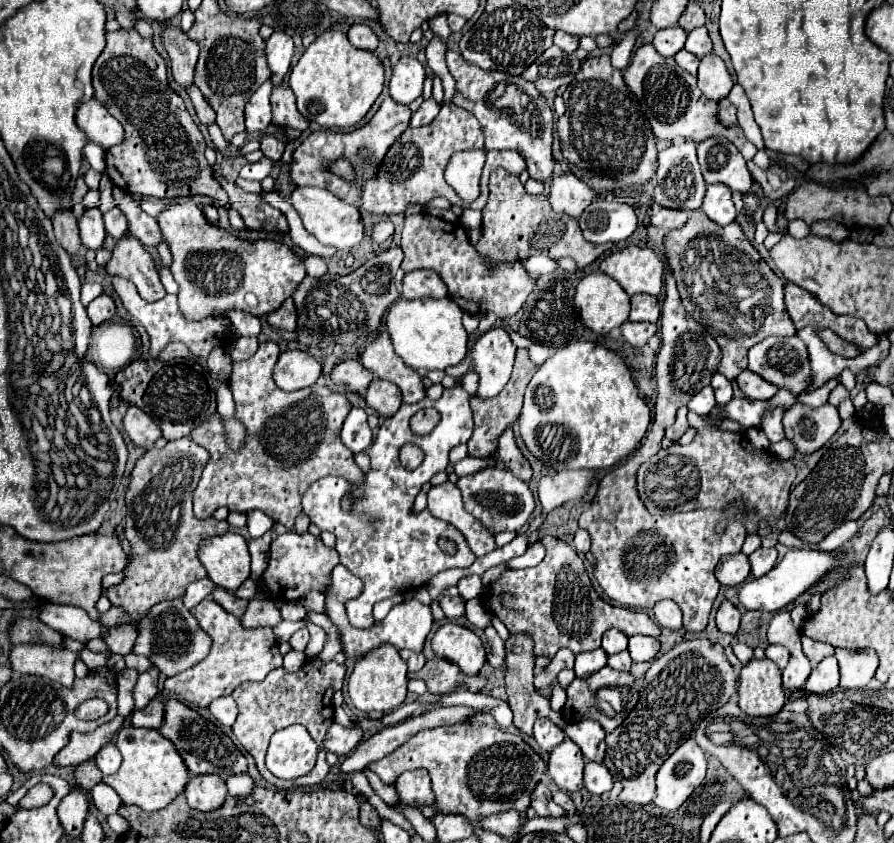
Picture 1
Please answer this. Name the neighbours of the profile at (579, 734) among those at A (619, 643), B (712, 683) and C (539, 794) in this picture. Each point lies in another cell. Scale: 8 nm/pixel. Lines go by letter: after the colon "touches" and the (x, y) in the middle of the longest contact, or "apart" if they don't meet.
A: apart
B: touches (604, 749)
C: apart

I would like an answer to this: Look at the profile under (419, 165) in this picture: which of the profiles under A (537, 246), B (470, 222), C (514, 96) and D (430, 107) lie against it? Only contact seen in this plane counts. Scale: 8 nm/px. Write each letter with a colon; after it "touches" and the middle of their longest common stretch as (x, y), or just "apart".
A: touches (488, 181)
B: touches (473, 209)
C: touches (475, 117)
D: touches (429, 122)

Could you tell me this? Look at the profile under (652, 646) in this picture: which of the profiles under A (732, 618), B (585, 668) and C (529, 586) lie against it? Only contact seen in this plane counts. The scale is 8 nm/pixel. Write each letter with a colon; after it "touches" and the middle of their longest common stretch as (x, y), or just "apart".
A: apart
B: apart
C: touches (644, 635)

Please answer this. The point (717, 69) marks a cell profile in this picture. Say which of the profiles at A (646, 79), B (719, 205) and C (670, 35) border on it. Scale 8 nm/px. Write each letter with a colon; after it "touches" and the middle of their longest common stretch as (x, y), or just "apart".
A: touches (703, 93)
B: apart
C: apart

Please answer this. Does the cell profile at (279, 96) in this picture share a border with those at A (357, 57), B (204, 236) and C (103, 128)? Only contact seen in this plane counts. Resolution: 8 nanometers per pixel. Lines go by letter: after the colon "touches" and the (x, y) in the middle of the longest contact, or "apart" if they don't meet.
A: touches (296, 103)
B: apart
C: apart

